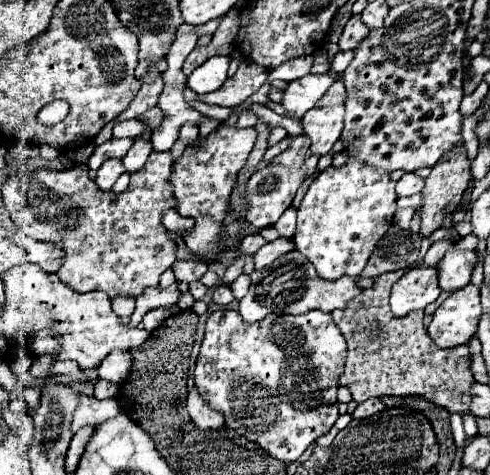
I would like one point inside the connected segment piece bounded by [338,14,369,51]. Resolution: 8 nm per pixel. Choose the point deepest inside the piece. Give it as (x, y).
(354, 30)

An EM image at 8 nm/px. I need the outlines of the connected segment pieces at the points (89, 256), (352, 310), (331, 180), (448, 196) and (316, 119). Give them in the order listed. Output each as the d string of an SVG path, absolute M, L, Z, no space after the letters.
M151 152L147 164L131 174L131 184L125 192L103 192L97 188L93 180L87 176L85 164L75 164L71 170L29 170L31 166L23 166L25 170L9 176L1 188L3 204L9 210L15 226L25 232L29 238L53 242L65 250L65 262L57 276L69 284L77 292L107 292L109 298L117 296L133 296L143 294L145 288L157 288L159 276L173 266L177 244L169 238L167 228L163 226L163 214L177 206L177 198L173 198L173 186L169 186L171 174L171 154L169 152Z
M397 270L377 276L373 288L361 290L347 308L331 312L349 346L339 386L347 386L355 402L365 402L371 396L423 396L449 412L461 414L471 404L469 386L473 384L473 374L469 370L469 348L466 344L437 348L423 328L424 310L414 310L403 318L391 314L389 292L401 274Z
M355 158L341 168L329 166L313 180L297 210L295 248L325 280L337 280L343 274L359 276L379 238L393 222L395 202L395 182L389 180L389 172L367 168Z
M463 144L449 150L449 154L445 154L445 158L441 158L441 162L437 162L431 168L431 174L425 178L425 190L421 192L421 196L423 196L421 234L423 236L429 236L433 230L437 230L441 226L443 216L457 208L457 204L459 204L459 200L461 200L461 196L469 184L469 178L471 178L469 168L471 168L471 160L469 160L467 148Z
M337 80L329 86L323 98L301 118L303 132L311 138L309 156L313 154L325 156L339 140L345 112L343 102L345 102L345 86L341 80Z

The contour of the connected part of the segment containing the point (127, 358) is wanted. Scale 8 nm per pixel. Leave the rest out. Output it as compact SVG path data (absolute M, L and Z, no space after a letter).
M113 350L97 368L99 378L107 382L123 382L131 372L131 352L129 350Z

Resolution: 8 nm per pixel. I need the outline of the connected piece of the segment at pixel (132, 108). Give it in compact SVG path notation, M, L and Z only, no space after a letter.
M159 74L153 82L145 82L139 90L139 94L135 96L135 100L129 104L129 108L125 112L119 114L119 120L129 120L129 118L137 118L139 114L147 112L149 108L153 108L157 104L159 94L163 92L163 74Z

